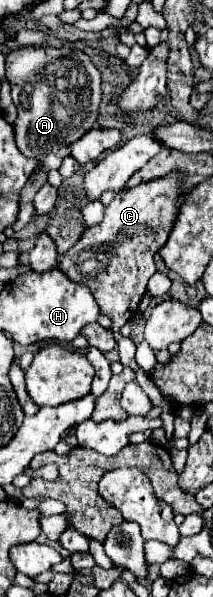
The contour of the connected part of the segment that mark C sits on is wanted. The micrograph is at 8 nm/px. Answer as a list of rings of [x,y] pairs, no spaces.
[[[171,171],[165,177],[145,181],[137,187],[131,187],[131,189],[121,189],[115,195],[115,199],[107,205],[103,223],[83,231],[81,239],[67,253],[59,255],[59,269],[63,269],[63,273],[69,279],[75,279],[75,283],[83,283],[91,289],[101,313],[111,319],[111,323],[113,323],[111,329],[115,333],[119,333],[121,327],[125,327],[125,323],[137,313],[139,301],[147,293],[147,281],[157,271],[153,257],[167,243],[167,237],[177,221],[179,203],[181,203],[181,195],[183,195],[181,193],[181,185],[183,185],[181,179],[183,179],[183,175],[179,171]]]

